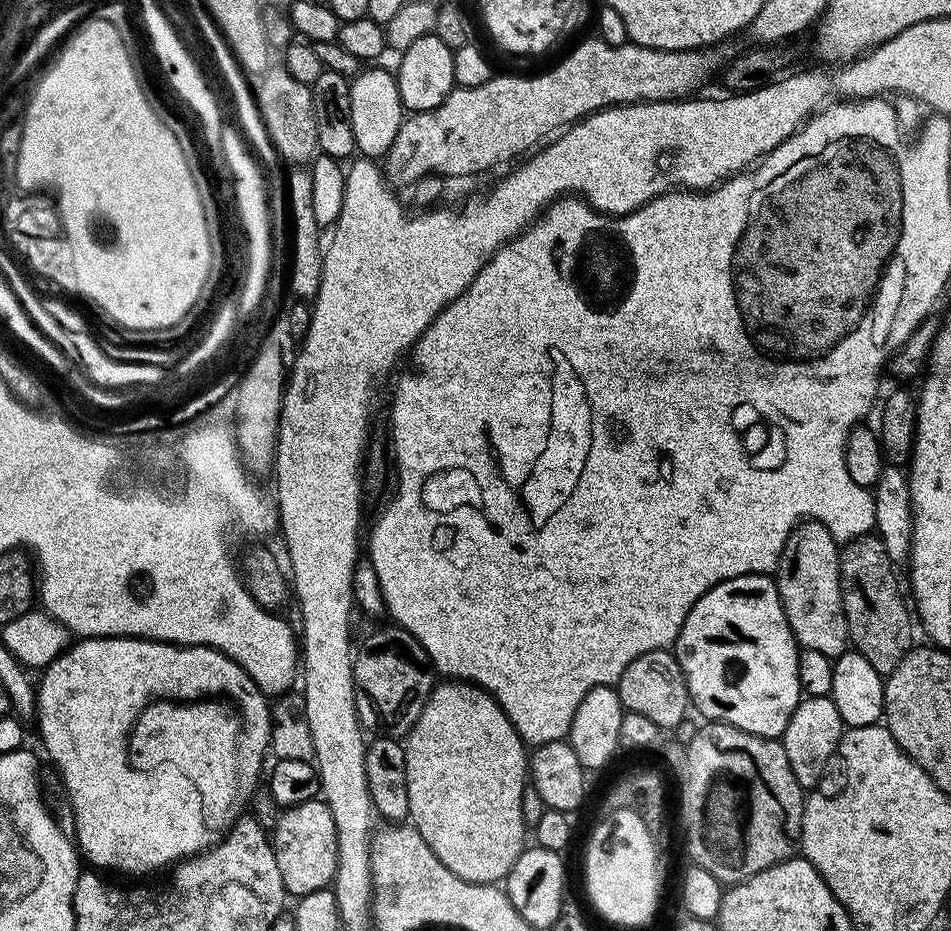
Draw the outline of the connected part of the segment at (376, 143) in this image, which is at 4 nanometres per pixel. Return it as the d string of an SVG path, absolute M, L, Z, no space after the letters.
M380 66L365 67L350 80L350 122L354 130L356 152L364 158L387 157L390 146L394 138L398 138L398 130L406 119L406 109L395 75L376 67Z

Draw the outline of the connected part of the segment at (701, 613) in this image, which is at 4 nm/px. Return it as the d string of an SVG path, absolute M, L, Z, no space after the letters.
M753 574L723 580L714 586L686 614L674 645L676 661L682 666L691 703L712 722L733 724L755 736L783 737L786 726L800 705L802 693L798 682L800 648L787 624L775 579L768 574Z

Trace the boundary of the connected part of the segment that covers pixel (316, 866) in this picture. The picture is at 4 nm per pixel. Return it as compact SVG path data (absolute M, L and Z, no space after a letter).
M323 799L307 800L285 807L274 829L274 847L278 858L278 870L282 873L284 889L288 891L289 897L305 896L319 888L329 887L335 881L338 866L338 830L334 826L334 814L330 814L330 806L324 803Z

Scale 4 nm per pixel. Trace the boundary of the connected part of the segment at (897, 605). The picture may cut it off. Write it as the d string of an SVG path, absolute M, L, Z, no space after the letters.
M868 533L841 547L840 595L843 598L848 639L851 647L860 652L862 658L866 658L866 662L870 662L870 666L874 666L874 670L878 670L878 674L885 678L914 646L914 618L909 607L907 610L904 606L894 570L895 565L876 534Z

